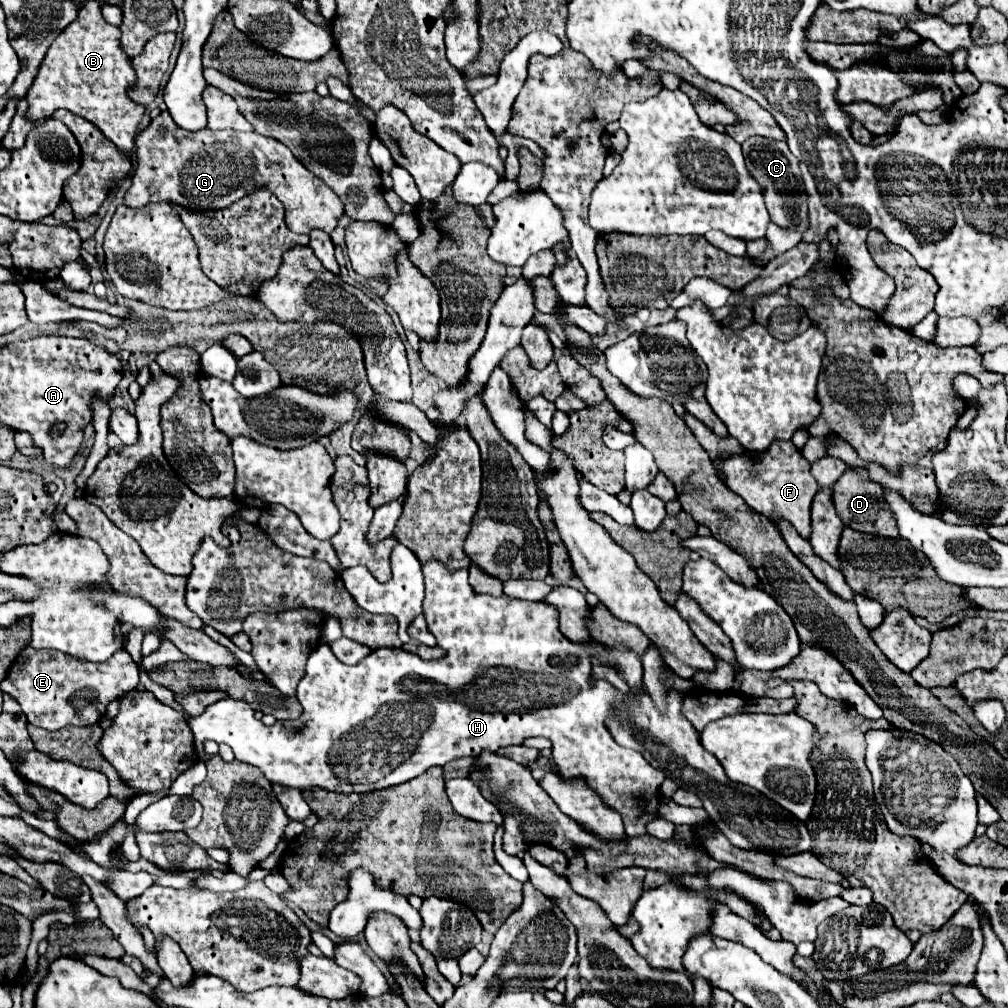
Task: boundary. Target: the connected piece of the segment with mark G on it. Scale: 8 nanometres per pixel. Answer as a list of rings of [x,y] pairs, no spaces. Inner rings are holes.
[[[164,110],[150,126],[136,136],[138,170],[126,192],[126,206],[140,208],[150,202],[174,202],[192,210],[228,208],[242,196],[266,188],[284,204],[286,224],[292,232],[308,234],[314,228],[332,232],[344,214],[338,194],[306,170],[294,154],[278,140],[236,130],[198,130],[188,132],[174,124]]]

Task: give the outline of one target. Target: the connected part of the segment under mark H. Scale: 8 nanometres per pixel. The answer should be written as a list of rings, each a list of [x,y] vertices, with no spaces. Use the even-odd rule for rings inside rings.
[[[432,562],[430,566],[422,566],[422,572],[424,572],[424,580],[426,580],[426,598],[424,598],[424,614],[426,614],[426,622],[428,622],[428,628],[430,632],[436,636],[436,642],[440,644],[440,648],[446,650],[446,656],[440,658],[440,660],[422,660],[420,656],[416,654],[410,654],[406,650],[398,650],[396,656],[398,656],[398,662],[400,664],[390,664],[390,652],[372,652],[370,656],[366,656],[360,664],[356,666],[346,666],[342,664],[330,650],[328,644],[320,644],[312,656],[309,656],[306,663],[305,676],[300,680],[298,684],[298,698],[300,698],[300,704],[304,708],[302,716],[298,720],[276,720],[274,726],[266,726],[262,724],[260,720],[254,718],[254,712],[250,710],[250,704],[246,704],[244,700],[234,700],[234,698],[224,698],[216,704],[212,704],[210,708],[206,708],[204,716],[202,716],[202,738],[200,738],[200,718],[198,718],[198,742],[194,740],[194,746],[196,746],[196,752],[198,756],[202,758],[204,756],[204,742],[206,740],[214,740],[214,742],[225,743],[228,746],[232,746],[234,754],[238,760],[246,762],[246,764],[252,764],[256,768],[262,770],[262,774],[266,776],[266,780],[270,780],[272,784],[278,784],[278,786],[284,786],[284,788],[300,788],[300,790],[312,790],[312,788],[324,788],[324,790],[332,790],[332,792],[342,792],[342,794],[352,794],[352,792],[372,792],[372,790],[382,790],[382,788],[388,788],[388,786],[396,786],[396,784],[402,784],[402,782],[408,782],[420,774],[424,774],[430,766],[444,766],[446,762],[454,760],[454,758],[462,758],[462,756],[478,756],[482,754],[484,750],[490,750],[490,752],[496,752],[498,748],[504,748],[504,746],[519,745],[527,738],[544,736],[552,742],[552,760],[558,764],[560,768],[560,774],[562,776],[582,776],[586,778],[586,782],[606,800],[608,806],[616,808],[622,818],[624,818],[624,824],[626,824],[626,834],[646,834],[646,822],[650,822],[654,816],[658,816],[658,802],[660,802],[660,784],[664,782],[664,776],[662,772],[658,772],[656,768],[652,768],[648,764],[648,760],[644,756],[640,756],[640,752],[630,752],[628,748],[622,748],[614,742],[614,738],[610,736],[610,730],[606,728],[606,716],[612,716],[612,704],[616,702],[622,702],[622,700],[636,700],[642,690],[644,690],[644,684],[642,684],[642,676],[644,676],[644,668],[642,668],[642,662],[638,656],[634,656],[634,652],[630,652],[628,648],[610,648],[610,660],[602,660],[604,664],[612,664],[614,670],[626,680],[626,684],[630,686],[630,692],[618,692],[618,688],[614,688],[610,682],[606,680],[596,680],[592,682],[590,678],[590,664],[586,666],[586,658],[580,658],[582,654],[582,646],[576,646],[572,642],[566,640],[566,636],[562,636],[562,632],[558,630],[558,612],[544,604],[544,602],[528,602],[528,600],[518,600],[518,598],[510,598],[510,596],[500,596],[500,598],[494,598],[494,596],[488,596],[488,594],[476,594],[468,582],[468,570],[456,570],[456,572],[446,572],[444,566],[440,566],[438,562]],[[420,678],[424,680],[432,680],[432,682],[438,682],[438,684],[444,684],[446,688],[450,690],[420,690]],[[520,700],[542,700],[544,706],[540,708],[532,708],[532,704],[516,704]]]

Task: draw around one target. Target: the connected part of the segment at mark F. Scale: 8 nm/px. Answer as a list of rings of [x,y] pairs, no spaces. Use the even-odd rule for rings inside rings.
[[[774,440],[766,452],[742,452],[714,460],[716,472],[724,476],[726,486],[742,496],[750,508],[764,514],[772,522],[788,520],[802,538],[810,536],[810,504],[818,492],[818,482],[810,474],[810,462],[790,440]]]

